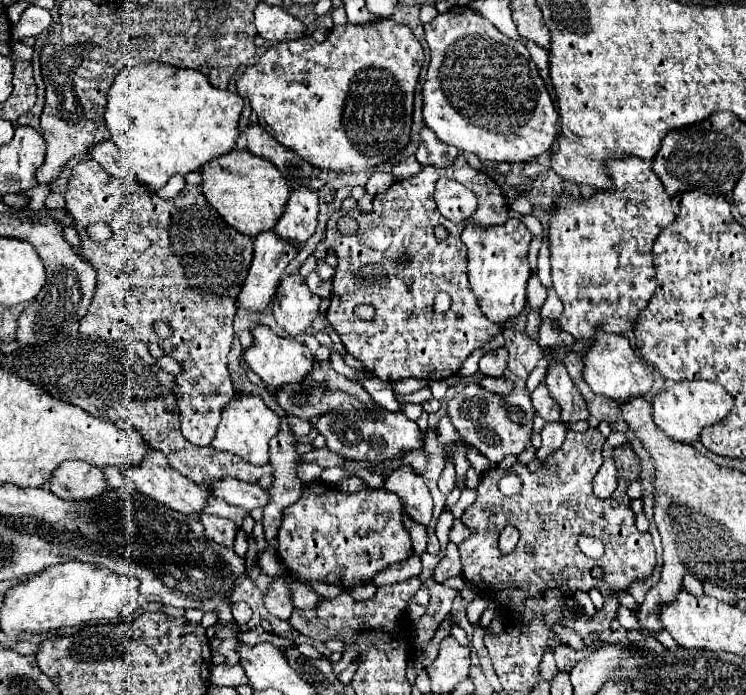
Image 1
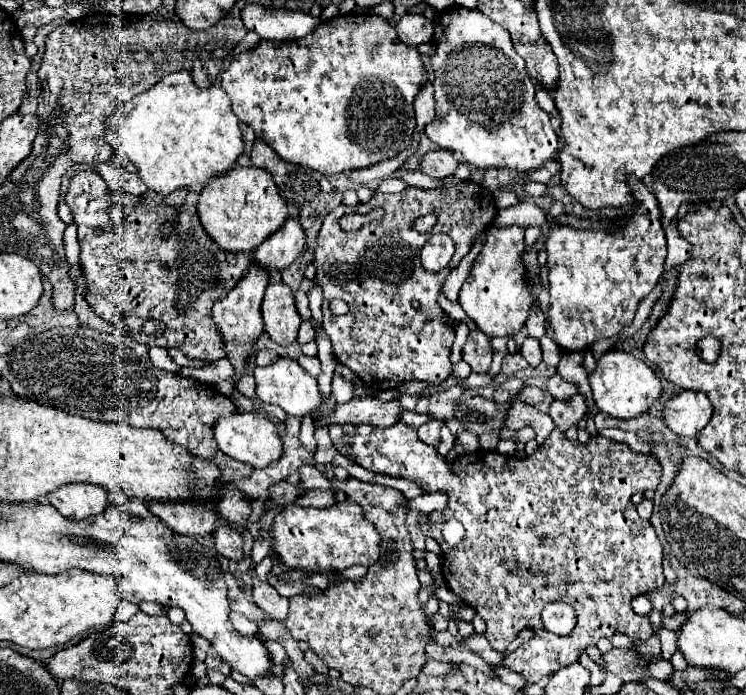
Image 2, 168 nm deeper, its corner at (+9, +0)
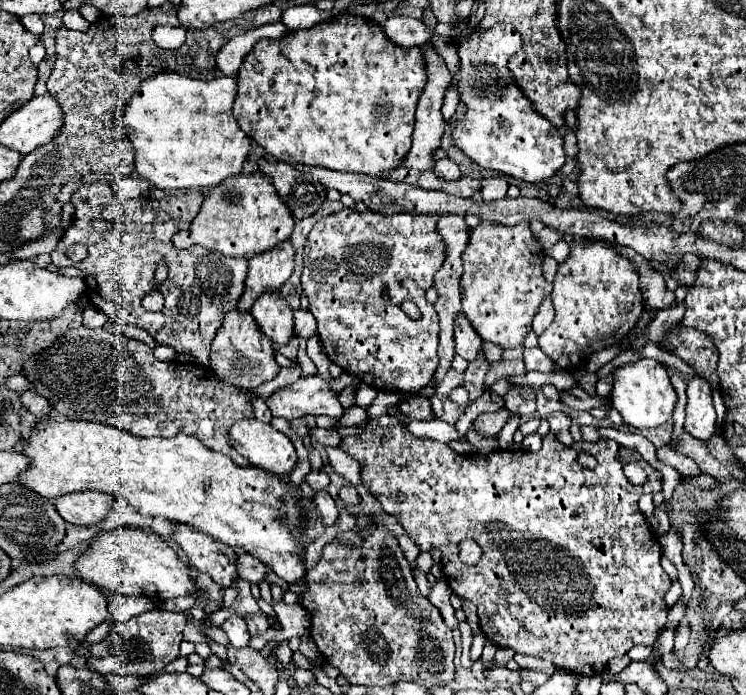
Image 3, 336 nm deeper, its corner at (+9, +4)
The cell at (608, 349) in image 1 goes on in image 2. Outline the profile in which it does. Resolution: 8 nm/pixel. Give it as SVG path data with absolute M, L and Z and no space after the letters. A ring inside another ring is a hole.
M609 349L597 359L597 367L589 373L589 383L599 411L619 419L631 419L641 415L655 403L655 399L661 397L661 381L655 371L645 361L619 349Z

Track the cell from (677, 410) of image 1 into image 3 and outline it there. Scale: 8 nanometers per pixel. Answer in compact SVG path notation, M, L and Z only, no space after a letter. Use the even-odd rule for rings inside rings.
M693 377L687 383L687 417L685 417L685 431L707 443L715 433L715 407L711 397L711 385L703 377Z

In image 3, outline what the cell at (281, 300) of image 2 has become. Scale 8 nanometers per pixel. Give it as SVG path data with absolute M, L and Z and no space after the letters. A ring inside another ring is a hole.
M279 293L261 295L253 309L253 319L261 333L265 333L275 345L285 345L295 335L293 333L293 311Z

